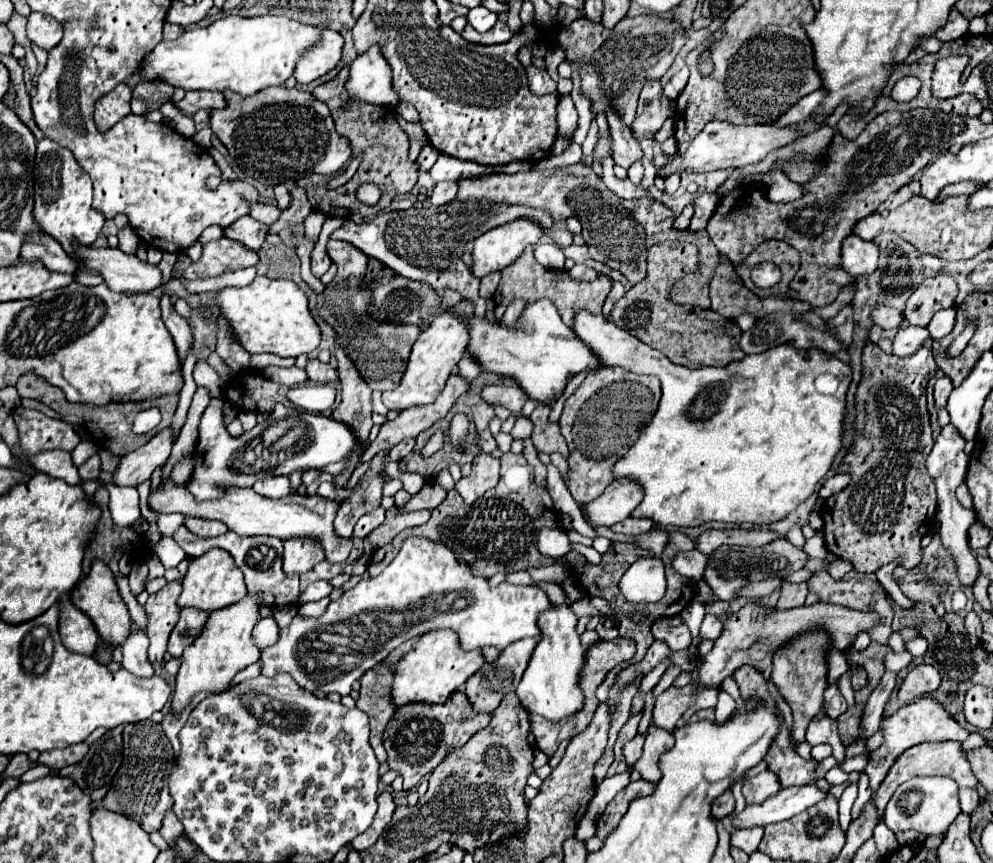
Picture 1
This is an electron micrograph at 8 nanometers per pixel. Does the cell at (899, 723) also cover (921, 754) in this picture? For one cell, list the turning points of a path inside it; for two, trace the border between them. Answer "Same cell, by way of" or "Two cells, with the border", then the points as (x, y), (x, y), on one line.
Two cells, with the border (887, 775), (893, 767), (895, 760), (898, 760), (898, 757), (905, 750), (917, 744), (944, 741), (959, 742)

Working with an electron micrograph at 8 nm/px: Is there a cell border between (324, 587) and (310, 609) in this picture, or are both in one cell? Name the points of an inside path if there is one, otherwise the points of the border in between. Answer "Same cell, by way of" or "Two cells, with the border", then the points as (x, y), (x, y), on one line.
Two cells, with the border (298, 607), (300, 607), (300, 605), (303, 604), (308, 604), (309, 602), (318, 602), (319, 600), (322, 600), (323, 598), (329, 596)

